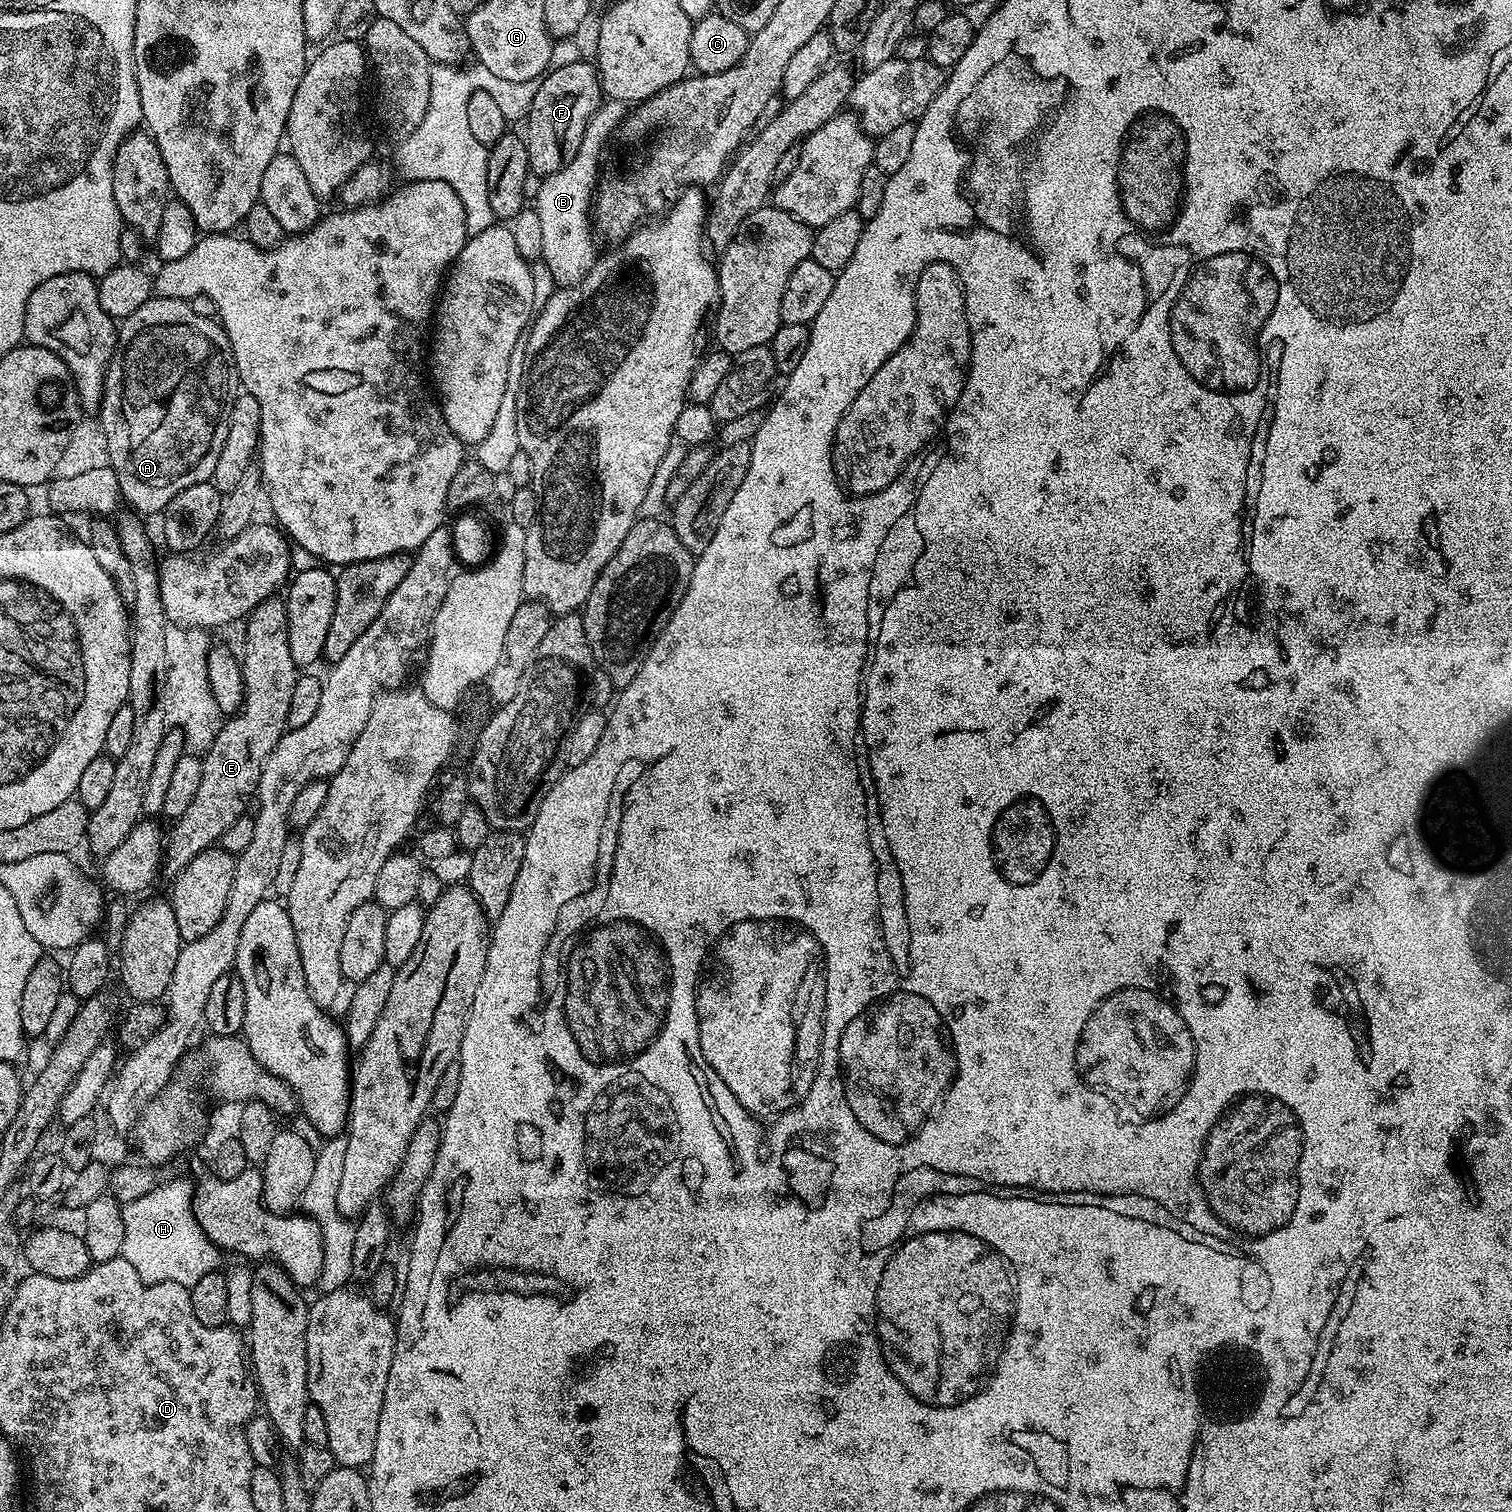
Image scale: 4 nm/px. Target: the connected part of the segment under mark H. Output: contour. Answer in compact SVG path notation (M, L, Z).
M172 1180L169 1184L161 1183L145 1197L138 1198L123 1205L124 1213L124 1257L138 1270L138 1278L142 1278L147 1284L158 1282L178 1282L190 1286L202 1278L202 1274L210 1274L221 1267L221 1249L212 1244L210 1238L199 1228L195 1215L192 1212L193 1185L187 1180Z

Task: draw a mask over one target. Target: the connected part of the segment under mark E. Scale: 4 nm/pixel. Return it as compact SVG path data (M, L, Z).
M273 595L266 598L260 605L252 610L246 617L246 625L244 628L244 656L242 652L242 663L240 665L240 673L244 675L244 701L240 707L240 711L234 716L229 716L219 725L219 731L216 733L206 752L202 756L202 782L198 786L198 791L194 797L194 802L190 802L190 807L186 809L186 814L182 814L171 825L172 833L167 833L166 847L164 849L164 859L162 868L165 873L175 874L184 869L190 862L194 862L194 858L198 858L198 854L202 854L207 848L213 847L222 838L222 834L226 834L226 830L234 823L234 818L245 815L249 811L248 800L250 801L256 795L256 787L260 781L260 771L266 762L266 758L274 750L274 746L278 746L278 742L283 738L284 733L289 731L288 715L290 714L290 697L294 695L294 686L298 679L298 666L294 662L294 658L290 658L290 638L288 637L288 623L286 622L287 606L285 601L279 595Z

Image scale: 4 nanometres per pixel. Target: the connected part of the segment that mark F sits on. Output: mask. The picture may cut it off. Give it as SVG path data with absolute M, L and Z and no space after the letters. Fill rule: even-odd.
M578 59L564 68L556 68L537 83L536 93L526 117L528 167L533 177L543 178L562 170L568 158L578 154L578 146L582 146L582 134L586 134L590 118L600 108L600 73L591 63L584 63L583 59Z

